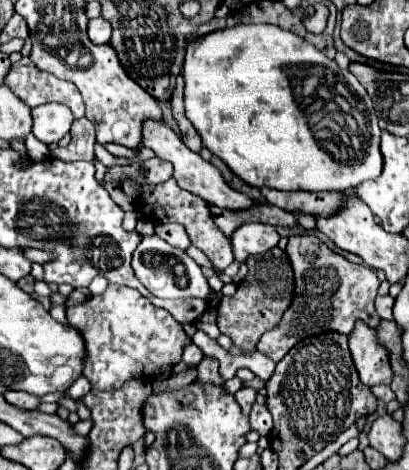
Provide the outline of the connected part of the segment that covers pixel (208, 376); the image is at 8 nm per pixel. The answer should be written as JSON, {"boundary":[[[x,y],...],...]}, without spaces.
{"boundary":[[[205,357],[201,363],[199,363],[199,377],[197,381],[201,383],[215,383],[215,385],[221,385],[223,379],[219,377],[219,361],[213,359],[213,357]]]}

